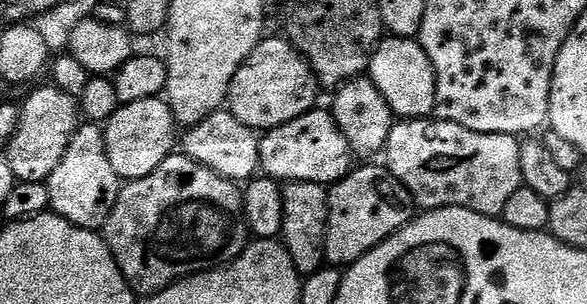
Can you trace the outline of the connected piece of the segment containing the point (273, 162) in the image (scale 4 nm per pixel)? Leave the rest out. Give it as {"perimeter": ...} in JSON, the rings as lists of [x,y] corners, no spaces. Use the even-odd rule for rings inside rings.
{"perimeter":[[[327,108],[310,110],[289,124],[266,131],[259,139],[259,168],[266,177],[280,184],[308,182],[328,188],[340,182],[353,169],[353,155],[349,140],[337,128],[335,117]]]}

